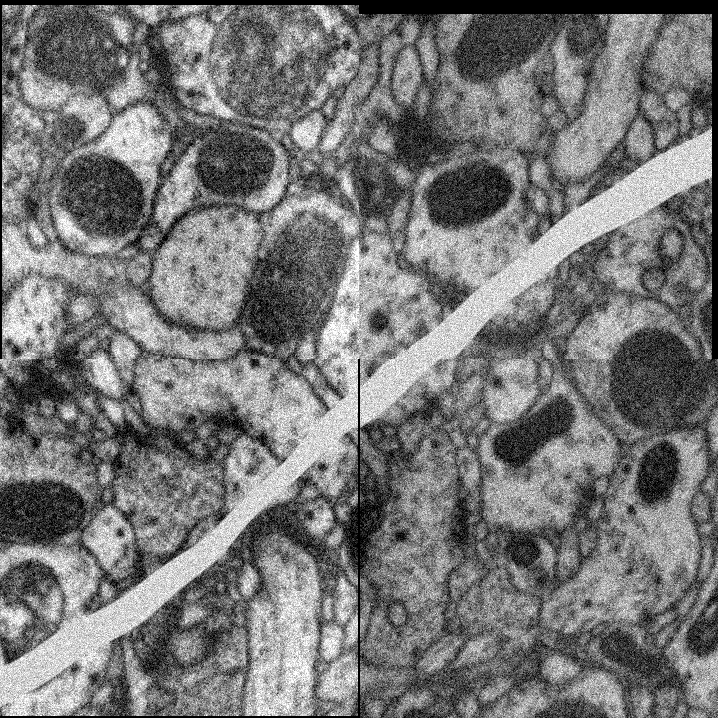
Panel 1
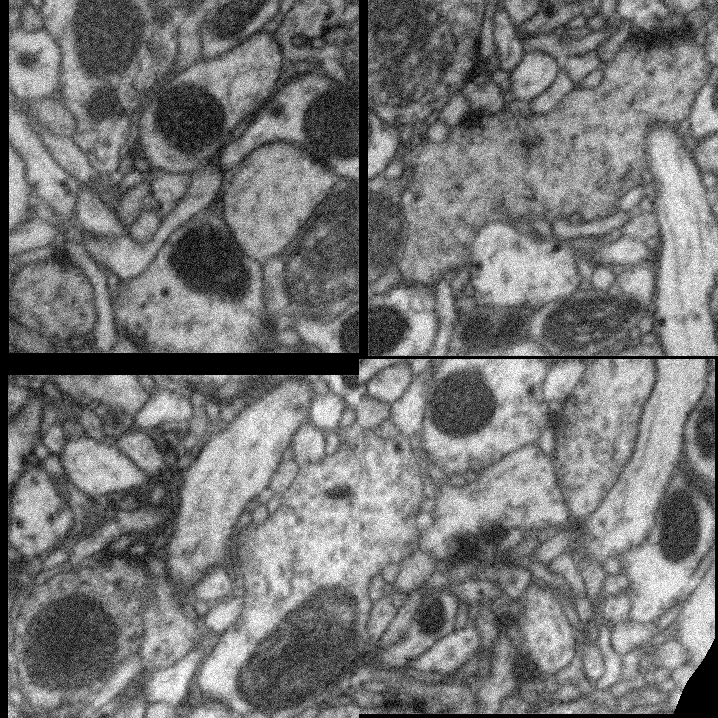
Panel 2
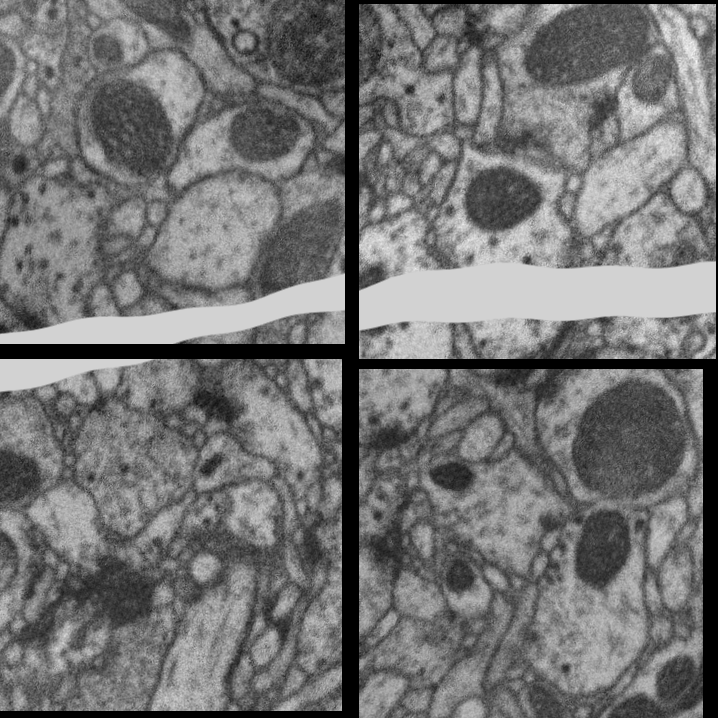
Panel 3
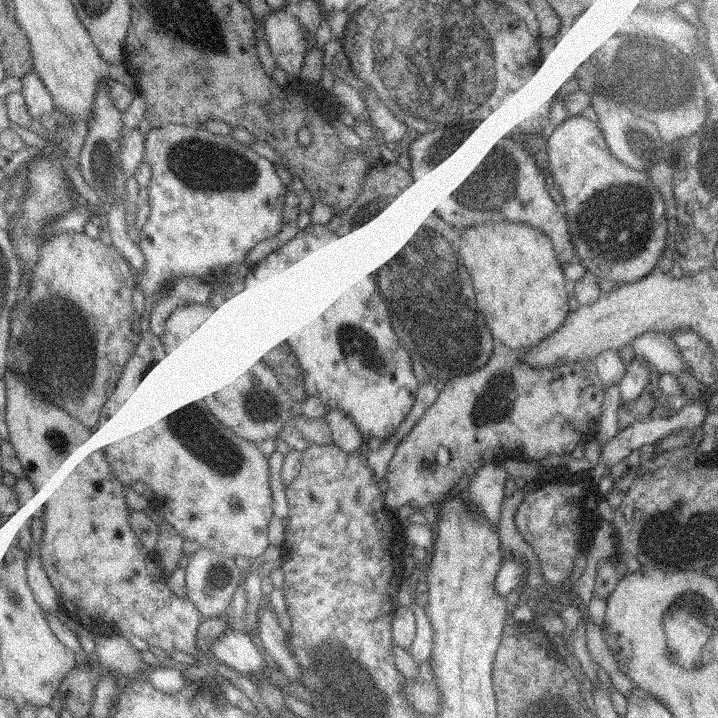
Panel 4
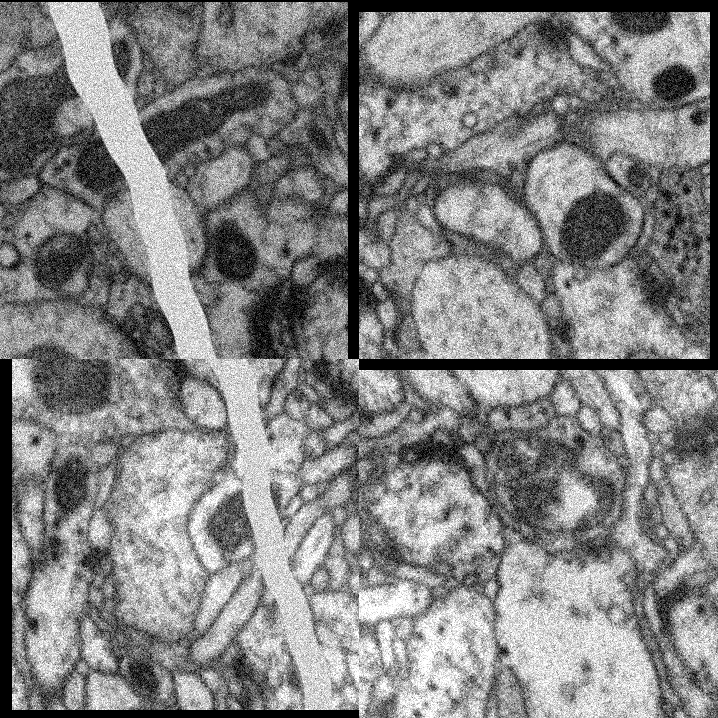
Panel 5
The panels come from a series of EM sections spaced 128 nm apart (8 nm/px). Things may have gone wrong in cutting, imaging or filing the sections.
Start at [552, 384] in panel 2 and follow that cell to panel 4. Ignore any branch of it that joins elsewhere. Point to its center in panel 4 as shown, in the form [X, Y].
[174, 293]

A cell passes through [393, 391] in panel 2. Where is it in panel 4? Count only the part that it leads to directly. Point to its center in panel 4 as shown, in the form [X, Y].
[344, 433]

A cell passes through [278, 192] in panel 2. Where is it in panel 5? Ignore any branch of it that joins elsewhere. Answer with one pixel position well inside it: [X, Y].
[486, 336]

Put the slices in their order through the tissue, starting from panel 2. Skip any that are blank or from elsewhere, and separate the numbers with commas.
2, 4, 1, 3, 5

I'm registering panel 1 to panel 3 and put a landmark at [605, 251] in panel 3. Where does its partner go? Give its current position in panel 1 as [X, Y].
[594, 255]

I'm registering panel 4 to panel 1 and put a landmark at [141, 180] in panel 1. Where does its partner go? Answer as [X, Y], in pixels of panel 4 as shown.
[575, 203]

